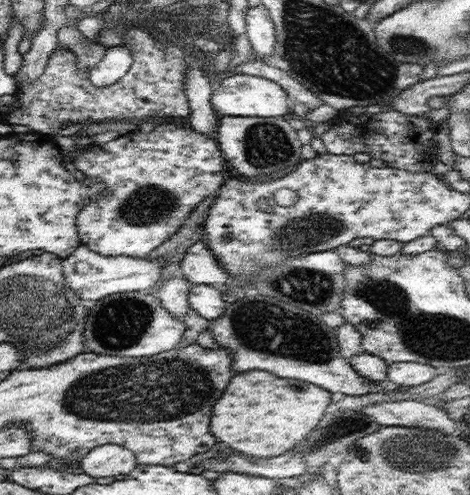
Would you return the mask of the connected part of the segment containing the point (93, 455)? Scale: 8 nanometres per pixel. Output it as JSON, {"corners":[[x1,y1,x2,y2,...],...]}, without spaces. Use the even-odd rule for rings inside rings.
{"corners":[[116,444,98,446,81,461,84,473,94,479,128,475,136,466,134,453]]}

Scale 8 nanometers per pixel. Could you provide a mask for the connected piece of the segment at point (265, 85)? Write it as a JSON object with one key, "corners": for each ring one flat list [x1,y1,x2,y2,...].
{"corners":[[241,74,225,78,212,94,216,114,228,116,277,117,290,115,290,100,282,85,262,76]]}

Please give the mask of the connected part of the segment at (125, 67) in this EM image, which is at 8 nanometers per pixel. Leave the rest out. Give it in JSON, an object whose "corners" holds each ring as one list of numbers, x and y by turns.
{"corners":[[125,44,107,48,103,59,92,70,89,70,91,83,96,88,113,85,129,72,132,61,131,52]]}

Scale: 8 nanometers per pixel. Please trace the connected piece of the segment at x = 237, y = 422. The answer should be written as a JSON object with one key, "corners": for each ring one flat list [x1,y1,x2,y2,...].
{"corners":[[240,372,230,380,226,392,214,404,210,428,220,442,226,442,230,448,238,452,244,452,256,458,274,458,286,450,292,450,300,440,304,440,308,432,316,428,330,404,330,395,329,390,324,390,310,382,284,380,270,372]]}

